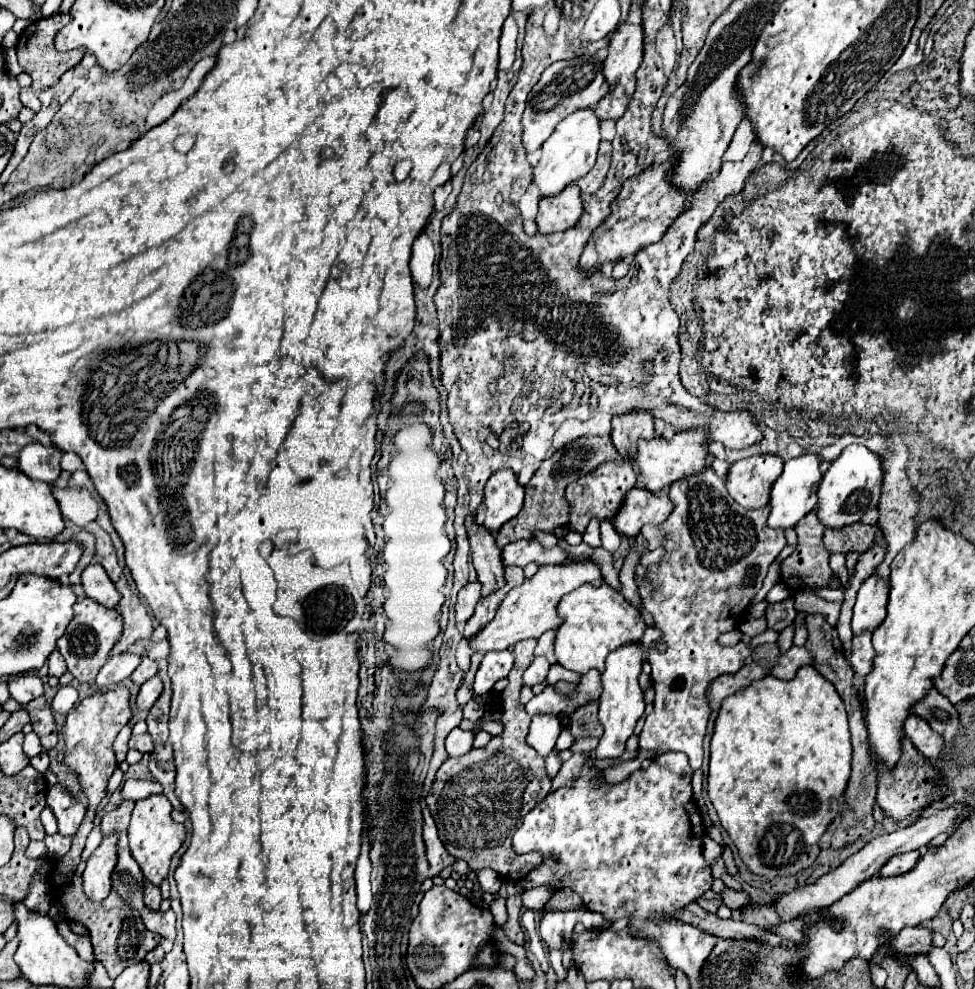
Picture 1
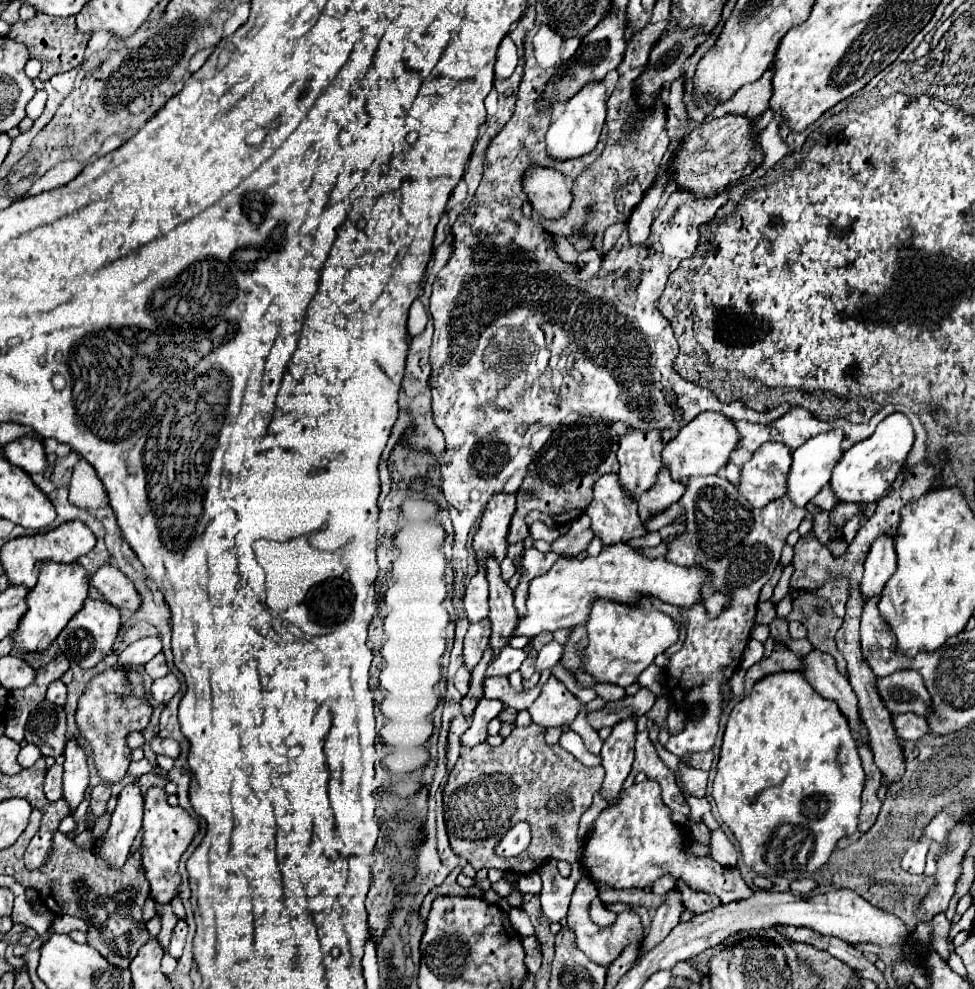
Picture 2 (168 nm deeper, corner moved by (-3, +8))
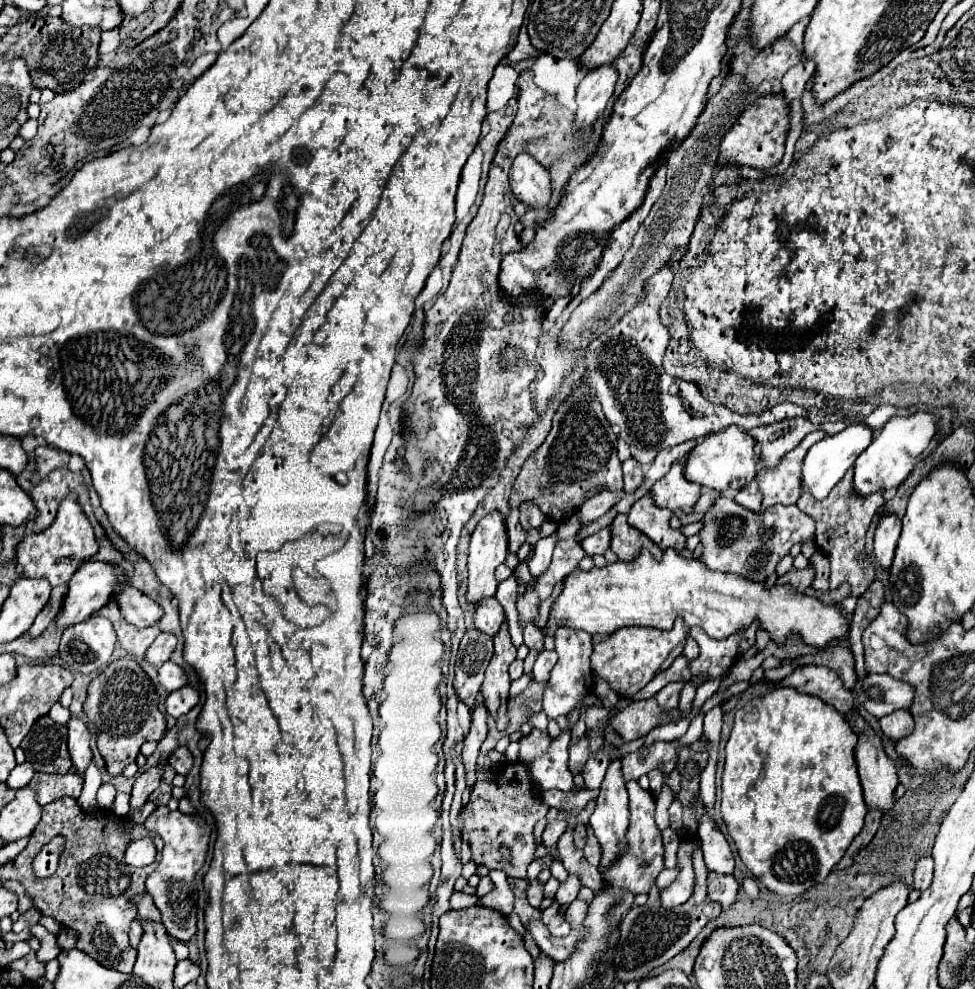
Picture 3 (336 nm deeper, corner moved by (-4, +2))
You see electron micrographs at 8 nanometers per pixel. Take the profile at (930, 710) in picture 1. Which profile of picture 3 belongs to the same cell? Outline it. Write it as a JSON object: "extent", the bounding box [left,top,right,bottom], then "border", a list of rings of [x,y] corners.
{"extent":[852,674,914,718],"border":[[[866,674],[864,678],[856,680],[852,692],[876,718],[900,708],[908,710],[914,698],[914,690],[906,682],[900,682],[888,674]]]}

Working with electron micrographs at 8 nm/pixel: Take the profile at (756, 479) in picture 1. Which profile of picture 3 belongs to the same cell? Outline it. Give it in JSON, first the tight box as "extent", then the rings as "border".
{"extent":[756,432,826,510],"border":[[[826,432],[808,434],[808,438],[804,438],[804,442],[800,442],[800,446],[796,446],[796,450],[792,450],[792,454],[788,454],[788,458],[784,458],[784,462],[780,462],[780,466],[776,470],[758,472],[756,480],[758,480],[760,492],[764,496],[762,510],[766,510],[772,504],[792,506],[798,502],[798,498],[802,494],[804,456],[810,450],[810,446],[816,444],[818,440],[822,440],[824,436],[826,436]]]}

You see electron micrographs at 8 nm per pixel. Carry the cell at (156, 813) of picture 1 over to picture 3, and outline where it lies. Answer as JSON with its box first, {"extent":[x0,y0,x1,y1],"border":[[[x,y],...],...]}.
{"extent":[144,806,210,942],"border":[[[158,806],[158,810],[146,820],[144,826],[146,830],[156,832],[164,840],[162,860],[158,868],[148,876],[146,890],[152,894],[154,904],[162,914],[162,924],[166,926],[168,934],[174,940],[190,942],[196,936],[196,900],[192,898],[194,876],[206,862],[210,828],[202,818],[196,820],[194,816],[186,816],[180,810],[172,812],[166,806]]]}

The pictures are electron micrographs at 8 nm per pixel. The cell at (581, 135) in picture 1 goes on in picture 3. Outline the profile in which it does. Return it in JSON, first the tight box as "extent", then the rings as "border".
{"extent":[576,64,618,128],"border":[[[604,64],[592,68],[576,90],[576,124],[590,128],[594,120],[604,112],[610,96],[614,94],[614,86],[618,80],[618,72],[612,64]]]}

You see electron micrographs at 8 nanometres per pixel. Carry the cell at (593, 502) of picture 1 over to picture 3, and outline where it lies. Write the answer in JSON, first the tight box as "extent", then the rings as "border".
{"extent":[610,518,662,562],"border":[[[618,518],[612,524],[612,544],[610,544],[610,548],[624,562],[630,562],[630,558],[636,558],[642,548],[646,548],[656,560],[662,558],[662,550],[650,538],[644,538],[644,534],[640,534],[640,530],[632,528],[626,520],[618,520]]]}

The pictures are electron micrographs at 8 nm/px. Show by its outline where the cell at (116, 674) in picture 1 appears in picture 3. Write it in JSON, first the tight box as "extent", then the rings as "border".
{"extent":[146,632,176,666],"border":[[[160,632],[154,644],[148,648],[146,660],[154,666],[162,666],[166,660],[170,660],[174,648],[176,648],[176,636],[172,632]]]}

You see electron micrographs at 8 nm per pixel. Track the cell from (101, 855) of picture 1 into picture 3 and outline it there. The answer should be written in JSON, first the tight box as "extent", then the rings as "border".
{"extent":[130,762,164,808],"border":[[[158,762],[158,766],[146,768],[140,774],[140,778],[136,778],[136,784],[134,784],[134,790],[132,790],[132,798],[130,798],[130,806],[132,808],[140,808],[148,800],[148,796],[160,786],[162,774],[164,774],[164,764]]]}

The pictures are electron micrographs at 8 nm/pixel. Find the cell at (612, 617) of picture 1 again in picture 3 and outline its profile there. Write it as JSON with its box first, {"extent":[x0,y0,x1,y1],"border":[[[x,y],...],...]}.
{"extent":[592,618,688,696],"border":[[[682,618],[676,620],[672,630],[658,628],[620,628],[602,642],[594,646],[592,652],[592,670],[606,678],[610,688],[620,696],[632,696],[640,688],[644,688],[658,672],[664,672],[672,666],[672,662],[682,654],[686,644],[688,628]]]}

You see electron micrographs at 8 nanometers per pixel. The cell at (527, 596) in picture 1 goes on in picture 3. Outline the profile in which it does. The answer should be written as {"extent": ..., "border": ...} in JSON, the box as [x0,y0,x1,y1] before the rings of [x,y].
{"extent":[546,550,850,648],"border":[[[642,550],[640,556],[630,562],[618,560],[616,564],[590,572],[574,570],[564,580],[564,590],[552,604],[546,630],[554,634],[556,626],[570,626],[602,636],[624,626],[672,630],[678,616],[682,616],[690,628],[700,626],[708,636],[718,640],[746,630],[756,620],[774,644],[784,644],[788,636],[800,634],[802,644],[818,648],[828,646],[832,640],[848,642],[850,628],[850,616],[840,610],[838,604],[824,604],[818,598],[796,592],[788,584],[766,588],[764,582],[710,570],[700,560],[684,558],[676,550],[666,550],[660,562]]]}

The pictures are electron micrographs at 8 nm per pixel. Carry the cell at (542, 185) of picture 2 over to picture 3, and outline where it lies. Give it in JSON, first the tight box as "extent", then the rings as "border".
{"extent":[510,152,550,206],"border":[[[522,152],[516,156],[510,168],[510,188],[514,196],[526,206],[546,206],[550,200],[548,170],[540,162],[536,162],[534,156]]]}

